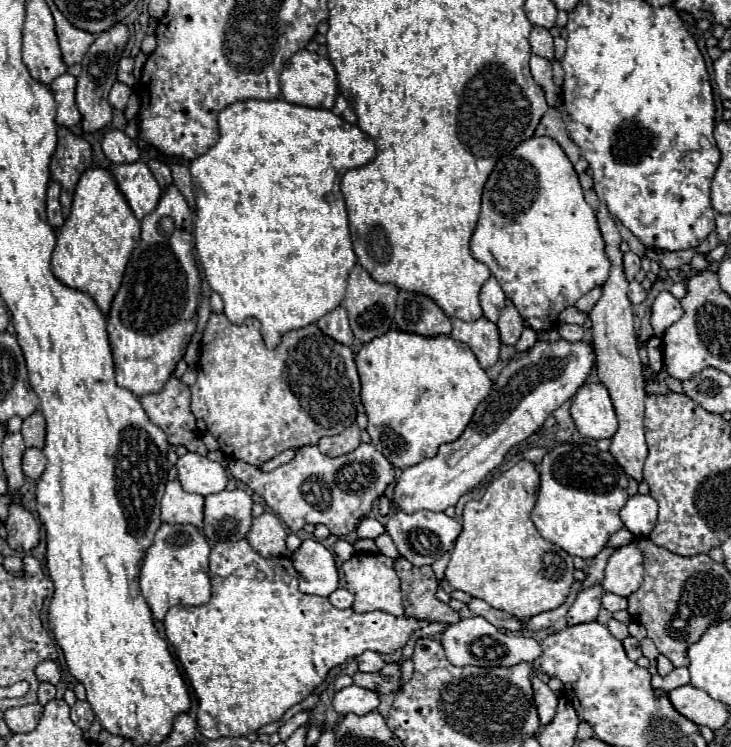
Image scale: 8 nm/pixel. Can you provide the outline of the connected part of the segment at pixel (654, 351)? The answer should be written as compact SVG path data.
M660 337L648 339L648 357L650 357L650 365L652 365L654 373L660 371L660 345L662 345Z

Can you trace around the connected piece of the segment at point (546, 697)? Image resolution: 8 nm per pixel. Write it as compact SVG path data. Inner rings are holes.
M536 675L532 677L532 687L534 687L534 703L538 707L538 715L540 715L540 723L546 725L548 721L552 721L552 717L556 715L556 703L558 697L556 693Z

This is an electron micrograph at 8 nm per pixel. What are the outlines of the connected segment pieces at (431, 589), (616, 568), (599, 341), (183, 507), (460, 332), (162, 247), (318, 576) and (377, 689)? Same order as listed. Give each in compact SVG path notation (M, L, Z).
M398 557L394 561L394 569L402 579L406 615L428 619L428 621L440 621L440 623L460 621L460 615L450 605L436 599L438 579L432 567L428 565L416 567L408 559Z
M638 539L614 549L606 565L606 583L602 589L628 597L642 585L642 551L638 549Z
M586 191L584 195L586 195L586 201L592 205L592 209L596 211L598 225L600 225L600 231L602 231L602 237L606 243L606 255L612 263L610 277L602 285L602 297L598 299L594 309L588 313L588 317L592 321L592 337L594 337L592 347L596 353L598 377L606 385L606 389L614 401L616 417L620 423L616 435L612 437L610 453L616 457L616 461L622 465L622 469L640 483L642 481L642 465L648 455L648 447L644 441L644 427L642 427L646 391L644 391L644 377L642 377L642 361L638 357L638 341L636 341L636 333L634 333L634 325L632 325L634 323L632 321L632 305L628 301L628 279L624 277L624 271L622 271L622 251L620 251L622 237L614 225L614 219L612 219L608 207L596 197L596 193Z
M178 479L168 481L162 497L162 521L164 523L192 523L202 529L204 519L204 497L186 493Z
M480 317L478 321L460 321L460 319L452 319L452 339L466 343L474 355L478 357L480 365L484 369L492 367L498 361L498 351L500 351L500 335L498 335L498 327L494 323L490 323L488 319Z
M172 185L172 189L164 189L162 193L162 199L158 203L158 207L148 213L144 219L142 219L142 237L140 237L140 243L138 247L134 249L132 257L130 257L130 263L126 267L126 273L124 273L124 279L122 279L122 285L112 301L112 307L108 311L108 337L110 337L110 347L112 347L112 355L114 355L114 365L116 365L116 383L120 387L126 387L130 389L136 397L142 397L146 393L158 393L162 387L164 387L164 381L172 375L176 363L184 357L186 353L186 347L196 331L196 323L198 323L198 303L200 303L200 271L198 271L198 265L196 265L196 257L194 257L194 243L192 243L192 211L186 203L186 199L182 197L182 193Z
M306 539L292 553L292 563L300 575L300 591L306 595L330 597L338 589L338 569L334 555L318 541Z
M388 663L384 665L378 673L354 673L354 683L358 687L370 689L378 695L388 695L388 693L398 693L404 685L402 681L402 671L400 663Z

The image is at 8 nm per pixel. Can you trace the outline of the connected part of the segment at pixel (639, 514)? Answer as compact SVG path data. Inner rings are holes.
M636 493L626 501L626 505L620 509L620 517L630 533L636 537L648 537L648 533L656 525L658 515L658 503L650 495Z

